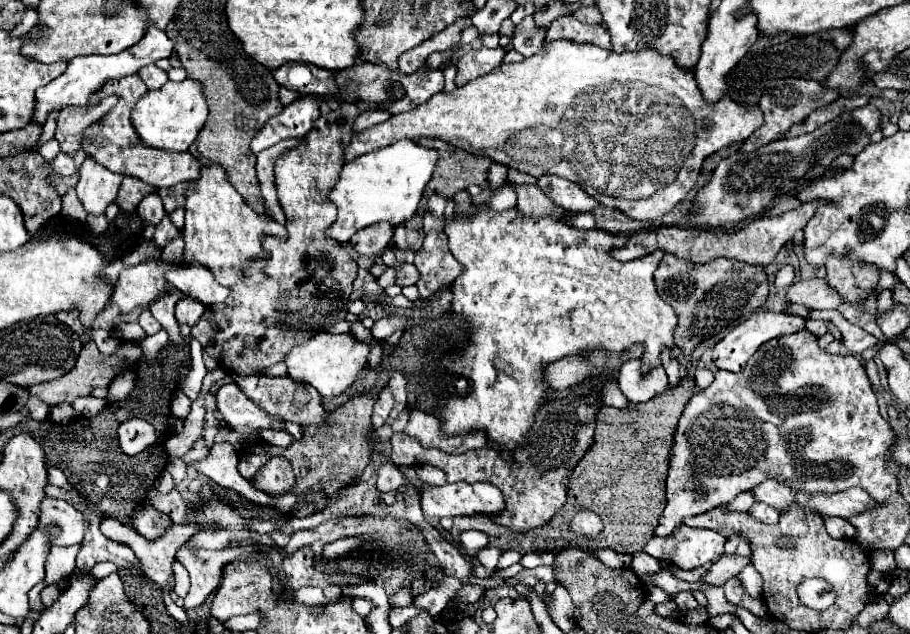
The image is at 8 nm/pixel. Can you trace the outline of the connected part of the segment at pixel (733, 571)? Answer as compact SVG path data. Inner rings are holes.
M722 553L722 555L718 557L718 561L712 563L710 573L706 575L704 583L710 583L710 585L724 585L726 579L736 577L736 575L742 571L742 567L746 567L748 563L752 563L750 557L740 557L740 555L734 555L734 553L732 553L732 555Z

